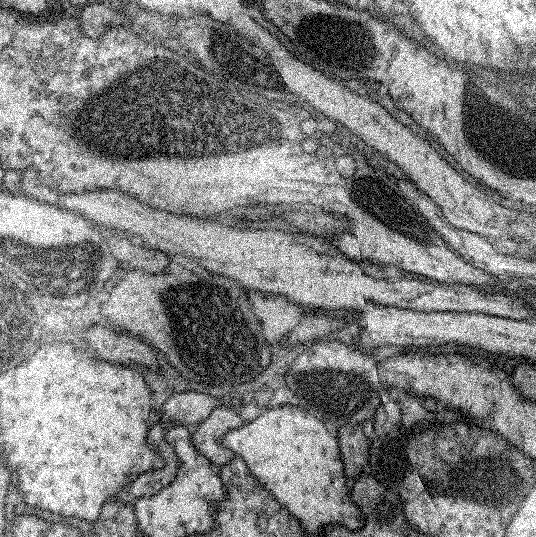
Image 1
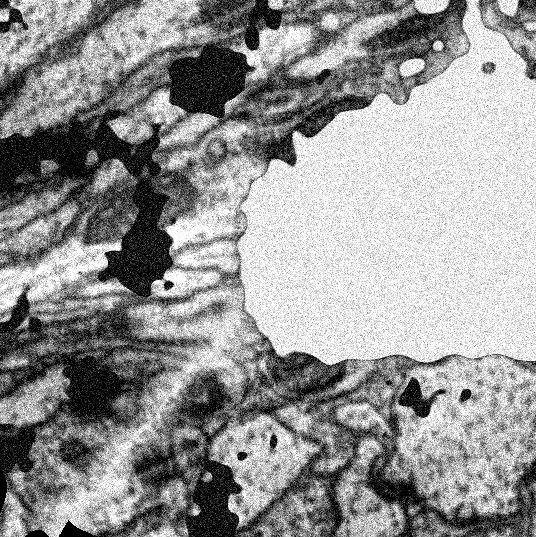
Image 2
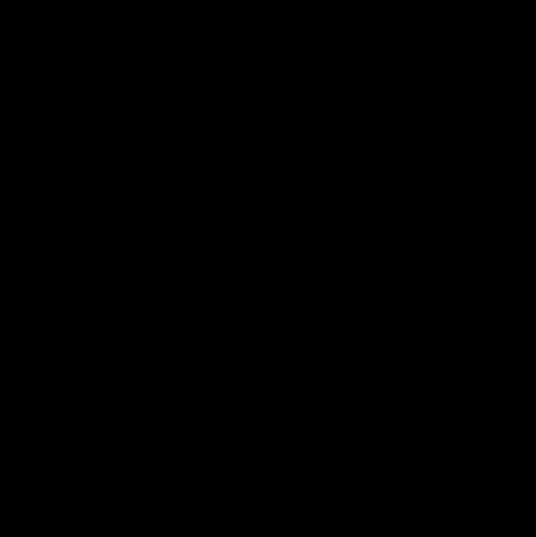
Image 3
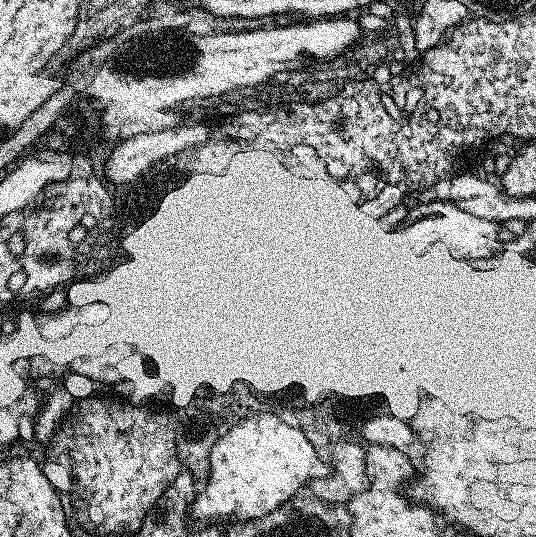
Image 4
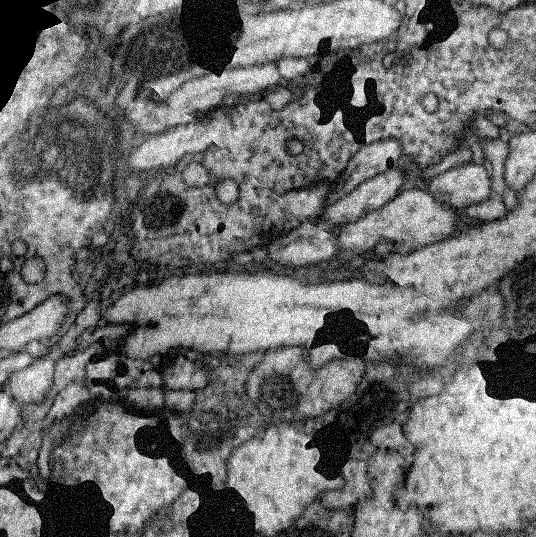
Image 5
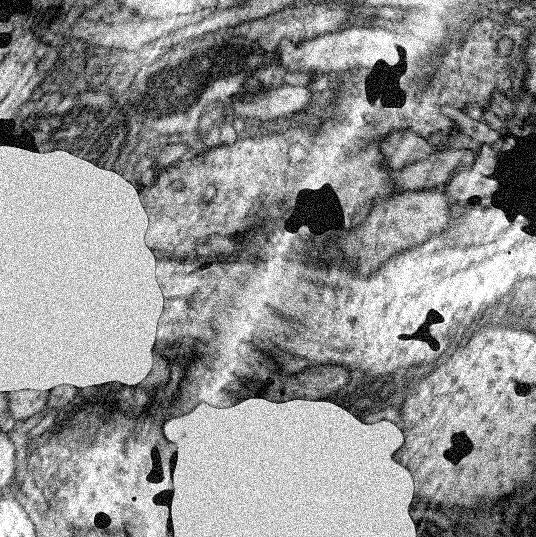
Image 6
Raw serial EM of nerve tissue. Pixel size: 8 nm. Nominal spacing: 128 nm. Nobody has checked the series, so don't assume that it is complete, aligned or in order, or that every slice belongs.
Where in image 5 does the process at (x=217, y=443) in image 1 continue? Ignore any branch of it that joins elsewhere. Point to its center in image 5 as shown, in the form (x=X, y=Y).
(x=356, y=488)

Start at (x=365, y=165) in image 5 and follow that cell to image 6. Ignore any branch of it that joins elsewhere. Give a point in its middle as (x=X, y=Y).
(x=406, y=147)

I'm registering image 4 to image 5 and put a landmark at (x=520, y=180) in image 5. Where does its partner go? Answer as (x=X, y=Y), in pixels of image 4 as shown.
(x=514, y=189)

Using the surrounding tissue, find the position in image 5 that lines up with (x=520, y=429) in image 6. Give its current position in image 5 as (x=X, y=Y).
(x=535, y=455)

